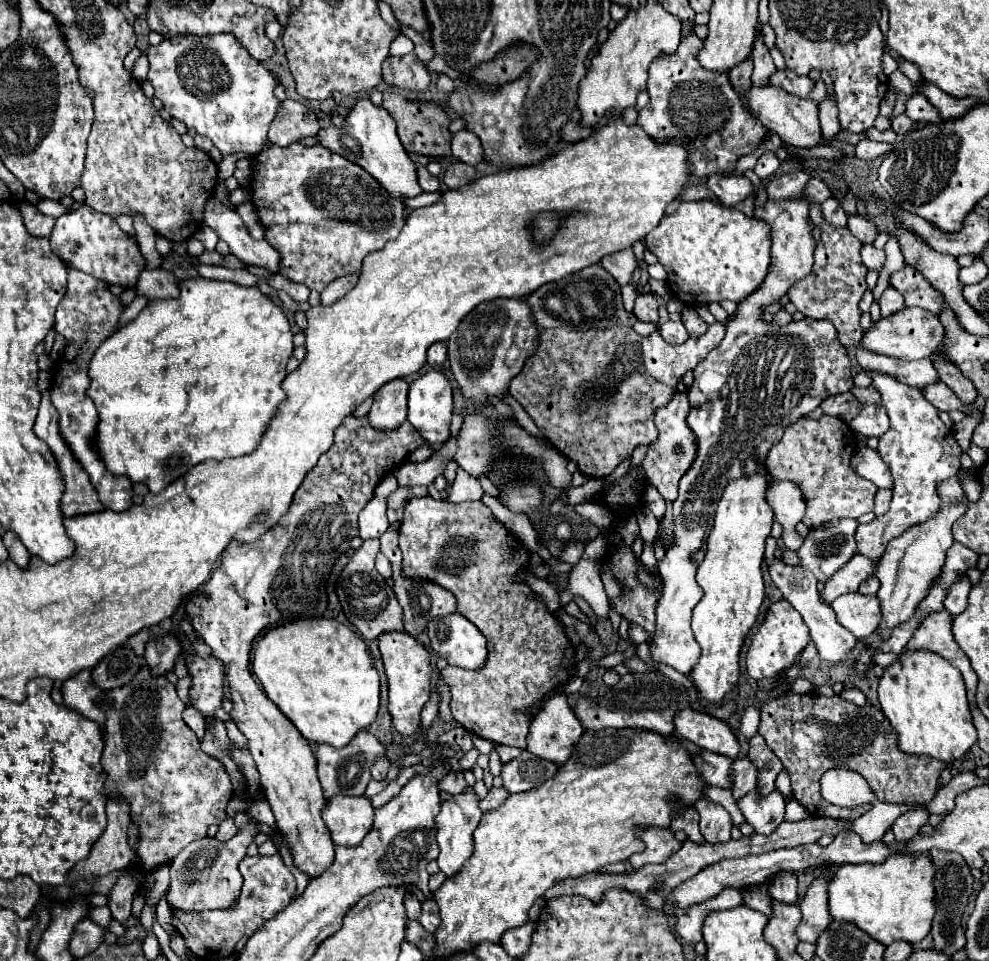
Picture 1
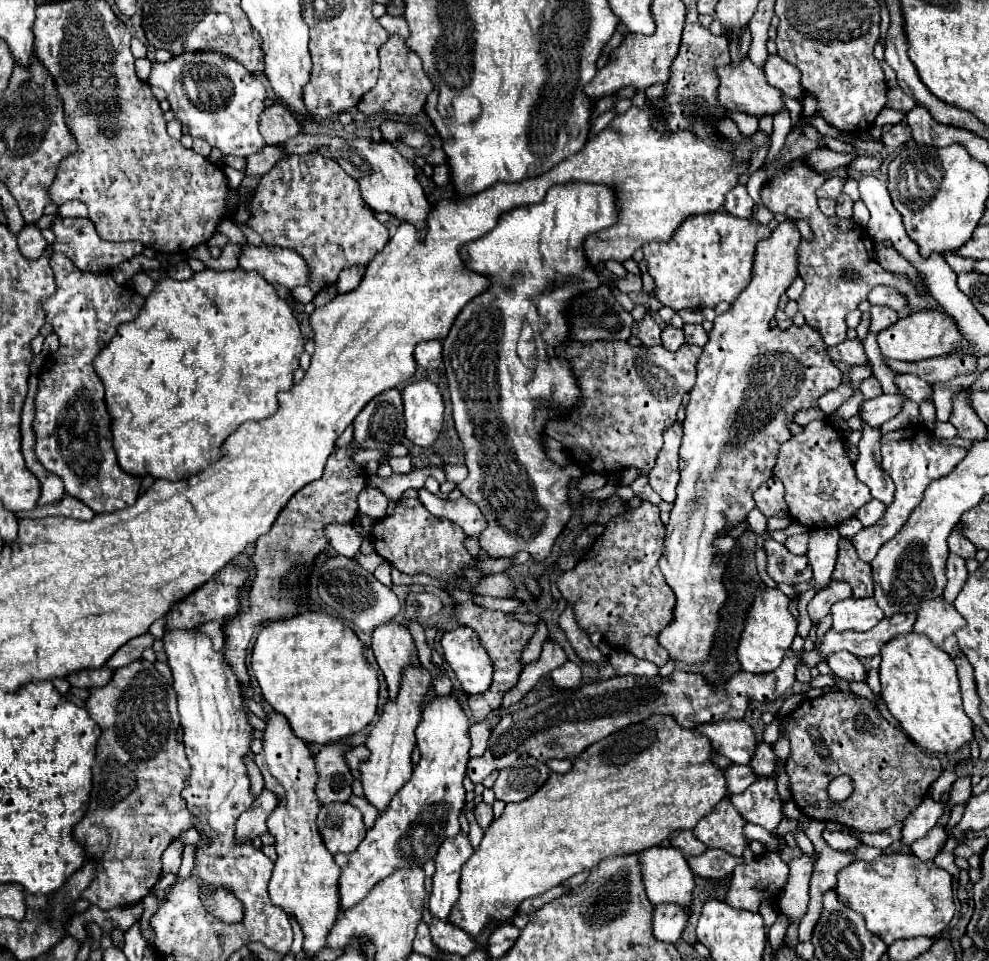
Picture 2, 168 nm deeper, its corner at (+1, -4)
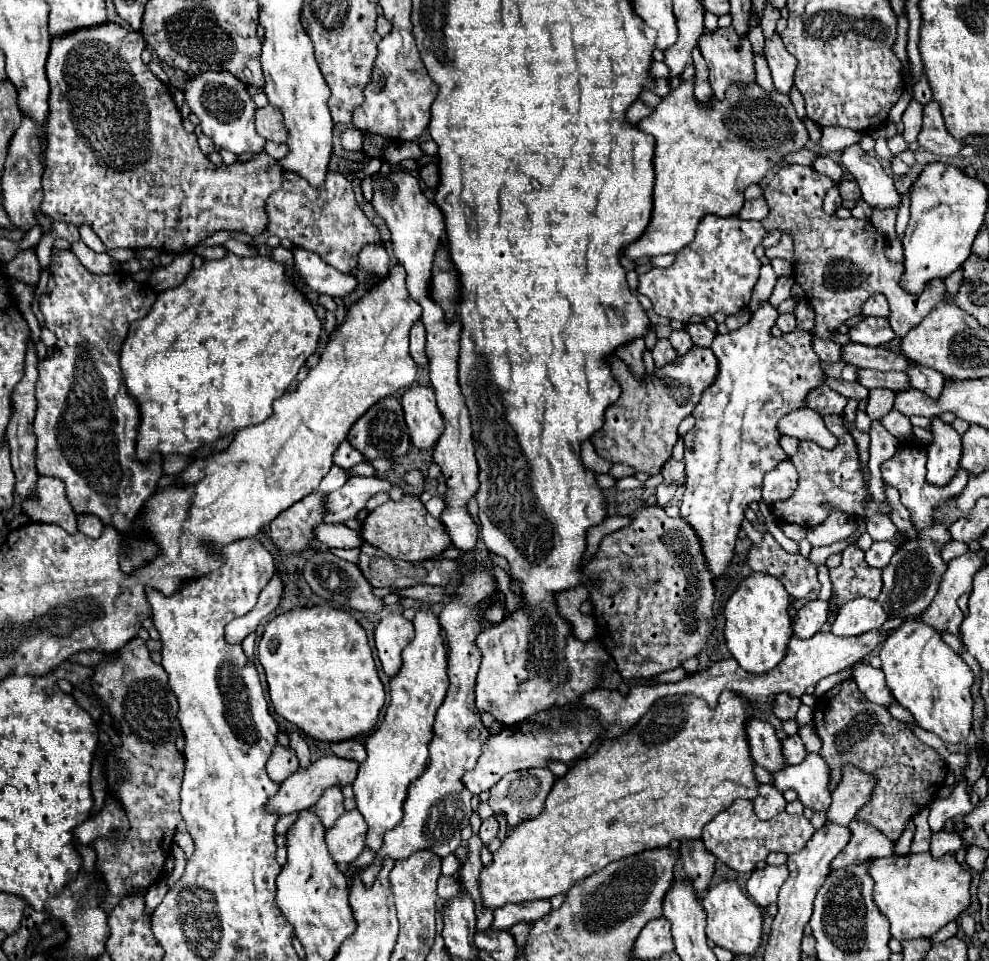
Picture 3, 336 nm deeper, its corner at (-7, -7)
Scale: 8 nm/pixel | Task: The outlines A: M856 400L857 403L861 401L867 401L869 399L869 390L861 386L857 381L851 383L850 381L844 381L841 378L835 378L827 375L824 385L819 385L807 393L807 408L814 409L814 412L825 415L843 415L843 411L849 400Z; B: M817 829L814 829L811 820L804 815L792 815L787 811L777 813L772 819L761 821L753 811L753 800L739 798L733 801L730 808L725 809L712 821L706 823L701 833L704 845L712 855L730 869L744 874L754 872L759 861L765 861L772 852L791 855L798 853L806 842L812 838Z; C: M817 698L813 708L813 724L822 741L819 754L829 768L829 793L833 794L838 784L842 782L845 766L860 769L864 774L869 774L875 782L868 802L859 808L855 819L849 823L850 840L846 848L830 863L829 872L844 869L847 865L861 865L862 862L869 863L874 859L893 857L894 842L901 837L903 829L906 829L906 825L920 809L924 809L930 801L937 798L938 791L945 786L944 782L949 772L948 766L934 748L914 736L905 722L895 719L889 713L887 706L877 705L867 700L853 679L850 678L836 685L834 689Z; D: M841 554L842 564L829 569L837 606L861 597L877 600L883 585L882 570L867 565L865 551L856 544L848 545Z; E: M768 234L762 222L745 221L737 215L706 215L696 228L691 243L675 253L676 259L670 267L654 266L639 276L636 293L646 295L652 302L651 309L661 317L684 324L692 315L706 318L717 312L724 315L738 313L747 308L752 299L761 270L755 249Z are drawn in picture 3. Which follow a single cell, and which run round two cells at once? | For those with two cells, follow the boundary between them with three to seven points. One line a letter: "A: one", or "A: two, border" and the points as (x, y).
A: two, border (824, 384), (827, 384), (849, 399)
B: one
C: two, border (855, 817), (857, 820), (872, 824), (893, 842)
D: one
E: one

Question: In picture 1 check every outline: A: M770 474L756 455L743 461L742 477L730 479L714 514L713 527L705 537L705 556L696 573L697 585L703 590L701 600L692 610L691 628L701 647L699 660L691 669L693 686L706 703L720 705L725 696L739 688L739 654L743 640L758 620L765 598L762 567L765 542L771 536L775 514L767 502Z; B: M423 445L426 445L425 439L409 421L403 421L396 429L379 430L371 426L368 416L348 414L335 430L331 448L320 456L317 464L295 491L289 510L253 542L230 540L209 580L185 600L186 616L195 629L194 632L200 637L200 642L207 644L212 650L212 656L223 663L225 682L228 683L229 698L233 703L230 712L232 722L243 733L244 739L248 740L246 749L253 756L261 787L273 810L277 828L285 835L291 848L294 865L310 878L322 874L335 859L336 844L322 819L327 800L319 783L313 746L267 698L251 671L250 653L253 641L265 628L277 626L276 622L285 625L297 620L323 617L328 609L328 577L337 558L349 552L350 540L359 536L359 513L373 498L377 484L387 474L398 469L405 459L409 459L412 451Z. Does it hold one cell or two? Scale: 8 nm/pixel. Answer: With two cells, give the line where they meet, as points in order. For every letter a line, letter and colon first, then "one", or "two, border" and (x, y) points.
A: one
B: one

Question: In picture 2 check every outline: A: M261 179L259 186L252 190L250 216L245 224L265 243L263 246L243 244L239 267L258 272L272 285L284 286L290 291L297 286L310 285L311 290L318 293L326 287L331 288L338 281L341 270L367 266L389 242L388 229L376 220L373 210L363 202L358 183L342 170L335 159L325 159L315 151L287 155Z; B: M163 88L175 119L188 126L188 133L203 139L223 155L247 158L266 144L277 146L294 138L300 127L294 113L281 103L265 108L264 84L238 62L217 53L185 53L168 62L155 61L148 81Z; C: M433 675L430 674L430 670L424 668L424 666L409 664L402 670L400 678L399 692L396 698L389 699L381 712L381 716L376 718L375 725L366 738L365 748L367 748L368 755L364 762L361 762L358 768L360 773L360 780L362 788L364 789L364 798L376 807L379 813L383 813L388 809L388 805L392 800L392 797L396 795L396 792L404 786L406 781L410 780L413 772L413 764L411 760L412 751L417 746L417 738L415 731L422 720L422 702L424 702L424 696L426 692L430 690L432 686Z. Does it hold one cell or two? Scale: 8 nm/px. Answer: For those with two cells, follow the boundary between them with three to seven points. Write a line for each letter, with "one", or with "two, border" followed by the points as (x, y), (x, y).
A: two, border (264, 243), (287, 247), (297, 251), (309, 268), (309, 284)
B: two, border (265, 108), (258, 115), (257, 129), (266, 143)
C: one

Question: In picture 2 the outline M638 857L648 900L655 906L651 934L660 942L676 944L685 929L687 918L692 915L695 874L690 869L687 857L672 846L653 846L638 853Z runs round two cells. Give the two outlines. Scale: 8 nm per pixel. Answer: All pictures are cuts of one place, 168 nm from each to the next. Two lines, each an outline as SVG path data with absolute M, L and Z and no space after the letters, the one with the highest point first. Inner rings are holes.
M653 846L648 850L638 853L643 882L648 900L651 905L677 905L686 910L687 917L692 915L693 893L695 889L695 874L690 869L687 857L679 853L672 846L666 848Z
M677 905L654 907L651 919L651 934L660 942L676 944L687 924L686 910Z

